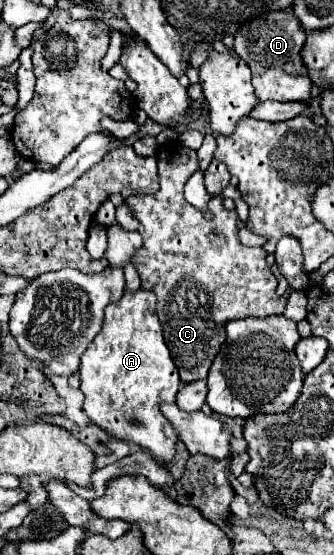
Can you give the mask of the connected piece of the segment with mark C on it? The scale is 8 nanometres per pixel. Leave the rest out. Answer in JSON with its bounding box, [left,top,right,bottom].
[125,140,285,384]

